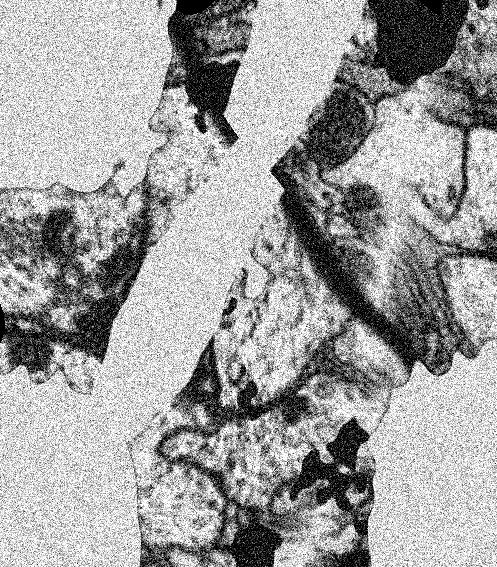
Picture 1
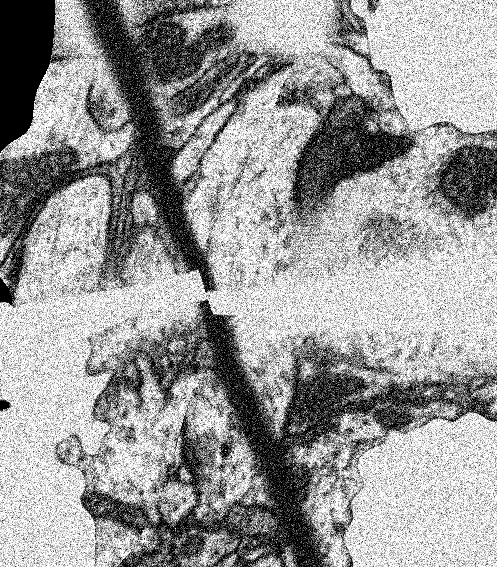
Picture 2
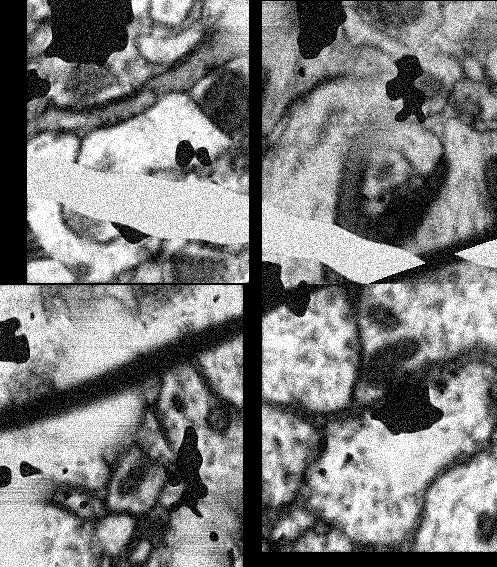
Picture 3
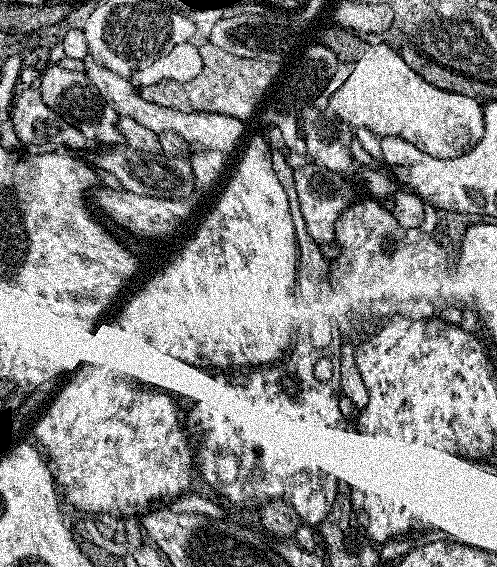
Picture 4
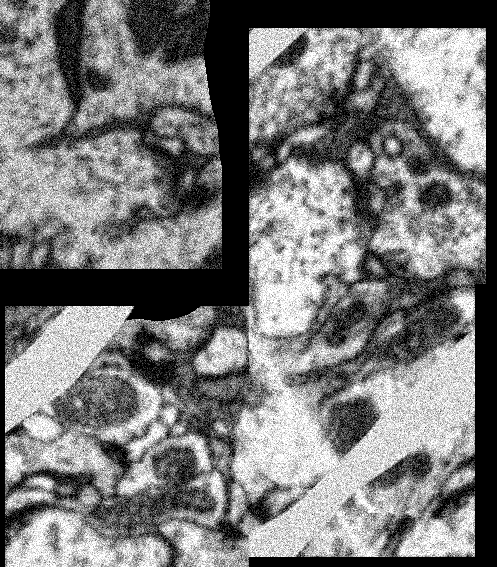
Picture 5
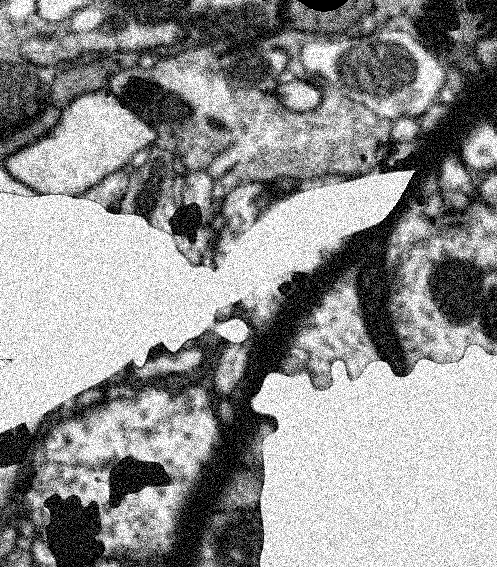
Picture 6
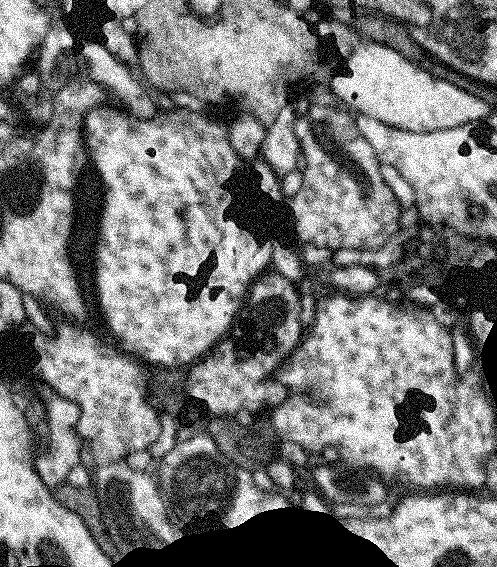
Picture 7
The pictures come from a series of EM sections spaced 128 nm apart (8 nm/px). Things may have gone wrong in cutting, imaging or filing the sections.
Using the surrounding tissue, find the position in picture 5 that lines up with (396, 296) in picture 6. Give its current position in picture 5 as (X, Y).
(94, 42)

